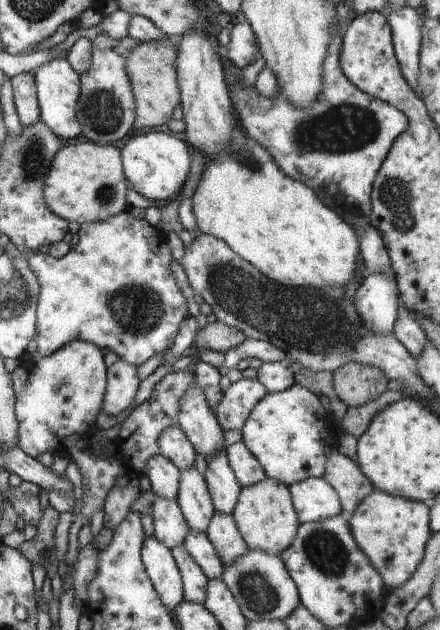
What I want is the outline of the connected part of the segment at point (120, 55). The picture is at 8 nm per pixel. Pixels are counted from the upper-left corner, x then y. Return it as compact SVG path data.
M99 34L92 41L92 59L89 70L80 75L80 91L77 99L77 122L81 135L89 141L113 145L125 135L133 133L136 119L136 102L126 73L126 58L137 45L130 36L121 40L111 40Z

